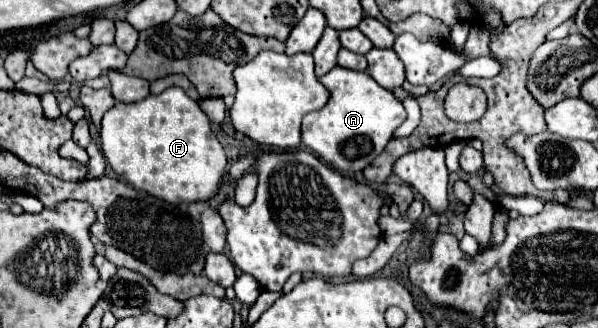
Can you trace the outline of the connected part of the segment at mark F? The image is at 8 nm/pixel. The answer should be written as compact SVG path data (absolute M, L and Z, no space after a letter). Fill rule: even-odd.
M181 87L139 103L117 103L101 121L99 139L107 163L121 179L169 205L203 203L219 193L227 165L225 149L211 131L207 115Z

